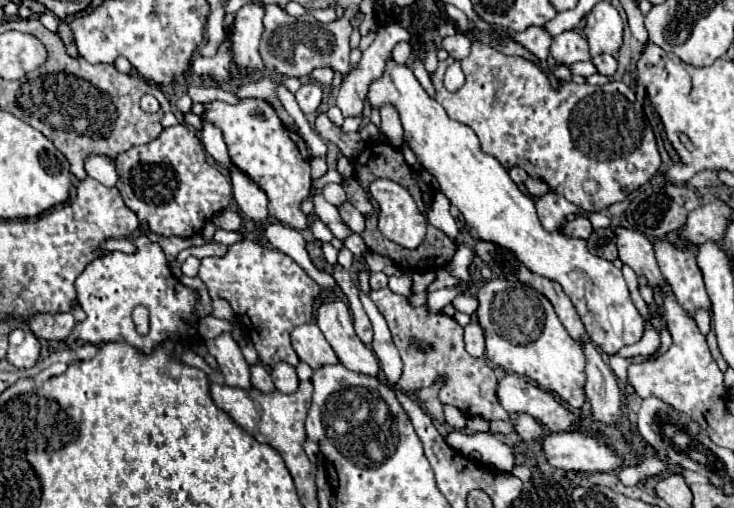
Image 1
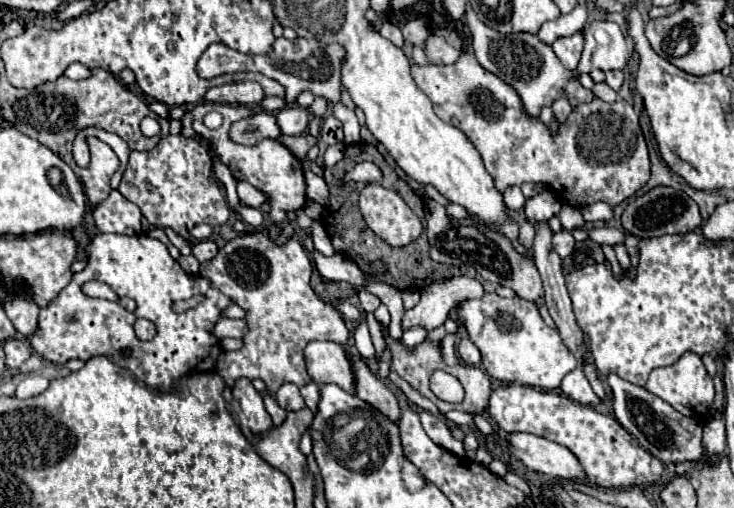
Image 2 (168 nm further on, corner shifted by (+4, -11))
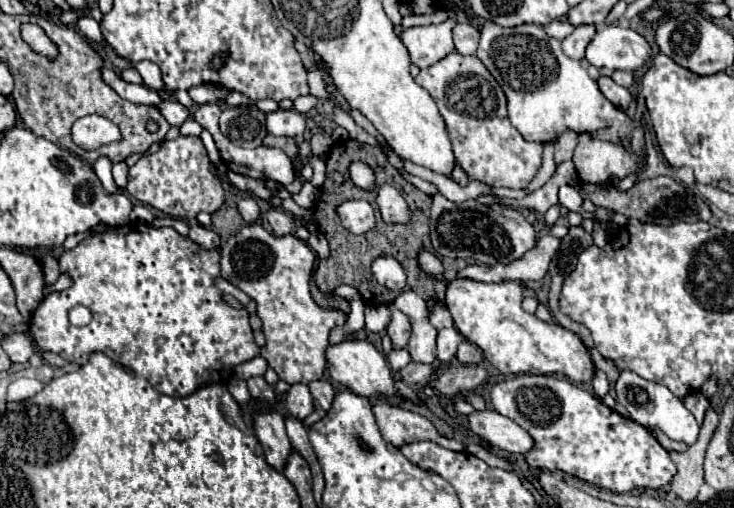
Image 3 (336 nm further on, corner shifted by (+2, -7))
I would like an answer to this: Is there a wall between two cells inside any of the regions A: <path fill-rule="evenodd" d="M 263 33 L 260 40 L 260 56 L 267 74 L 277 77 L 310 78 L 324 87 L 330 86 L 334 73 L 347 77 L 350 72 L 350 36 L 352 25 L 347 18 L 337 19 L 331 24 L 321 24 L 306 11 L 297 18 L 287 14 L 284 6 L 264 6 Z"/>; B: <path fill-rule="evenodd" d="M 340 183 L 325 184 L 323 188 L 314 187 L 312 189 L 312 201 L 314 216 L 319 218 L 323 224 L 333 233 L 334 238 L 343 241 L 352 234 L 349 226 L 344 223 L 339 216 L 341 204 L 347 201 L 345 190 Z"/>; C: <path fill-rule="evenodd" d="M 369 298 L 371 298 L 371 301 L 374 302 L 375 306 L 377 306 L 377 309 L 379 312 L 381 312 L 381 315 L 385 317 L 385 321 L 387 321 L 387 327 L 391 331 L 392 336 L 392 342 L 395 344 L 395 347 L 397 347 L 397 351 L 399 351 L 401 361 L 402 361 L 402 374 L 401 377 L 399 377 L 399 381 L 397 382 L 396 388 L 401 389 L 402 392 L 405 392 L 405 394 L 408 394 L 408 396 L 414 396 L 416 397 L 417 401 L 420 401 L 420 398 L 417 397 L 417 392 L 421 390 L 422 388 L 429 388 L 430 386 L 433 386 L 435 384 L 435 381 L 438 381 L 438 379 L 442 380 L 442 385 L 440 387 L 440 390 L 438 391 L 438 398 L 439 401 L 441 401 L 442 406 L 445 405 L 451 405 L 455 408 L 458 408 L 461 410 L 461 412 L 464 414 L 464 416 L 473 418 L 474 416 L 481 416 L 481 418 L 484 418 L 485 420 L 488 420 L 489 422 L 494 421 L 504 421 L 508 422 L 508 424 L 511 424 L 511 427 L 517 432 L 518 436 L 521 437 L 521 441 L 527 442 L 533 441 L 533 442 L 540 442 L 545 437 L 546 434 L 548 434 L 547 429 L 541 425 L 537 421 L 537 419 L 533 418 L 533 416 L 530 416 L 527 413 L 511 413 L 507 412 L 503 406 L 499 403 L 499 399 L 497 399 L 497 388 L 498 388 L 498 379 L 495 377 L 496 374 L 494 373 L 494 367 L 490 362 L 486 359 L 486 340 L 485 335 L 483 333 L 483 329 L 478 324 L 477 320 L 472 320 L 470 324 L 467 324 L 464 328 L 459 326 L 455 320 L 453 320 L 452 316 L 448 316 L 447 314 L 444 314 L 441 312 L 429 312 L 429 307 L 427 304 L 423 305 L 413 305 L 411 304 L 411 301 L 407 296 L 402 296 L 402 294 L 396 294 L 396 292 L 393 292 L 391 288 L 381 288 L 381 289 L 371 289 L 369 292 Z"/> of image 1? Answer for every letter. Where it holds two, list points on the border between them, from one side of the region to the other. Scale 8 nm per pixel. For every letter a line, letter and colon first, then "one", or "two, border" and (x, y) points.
A: two, border (334, 72), (329, 66), (317, 66), (309, 74), (309, 77)
B: two, border (322, 188), (322, 195), (338, 209)
C: two, border (464, 328), (463, 344), (465, 349), (471, 355), (485, 357)

